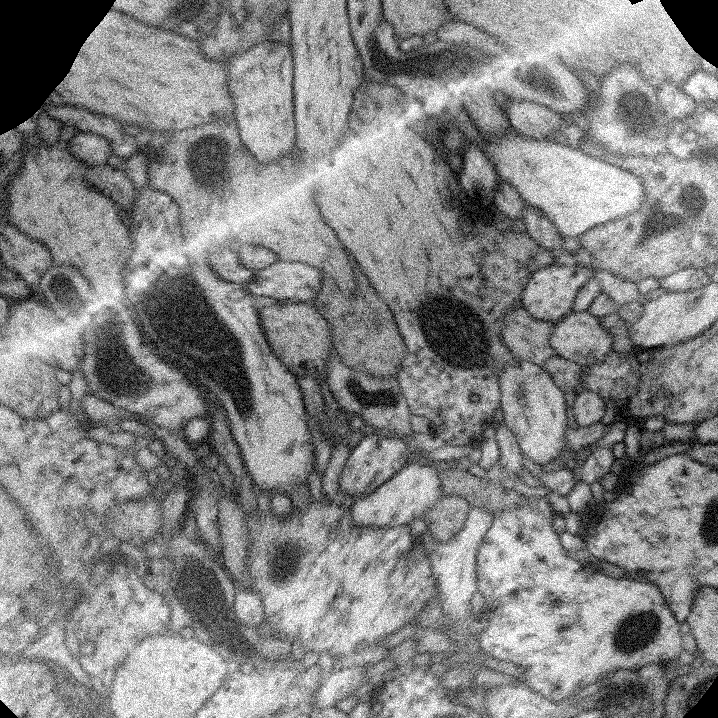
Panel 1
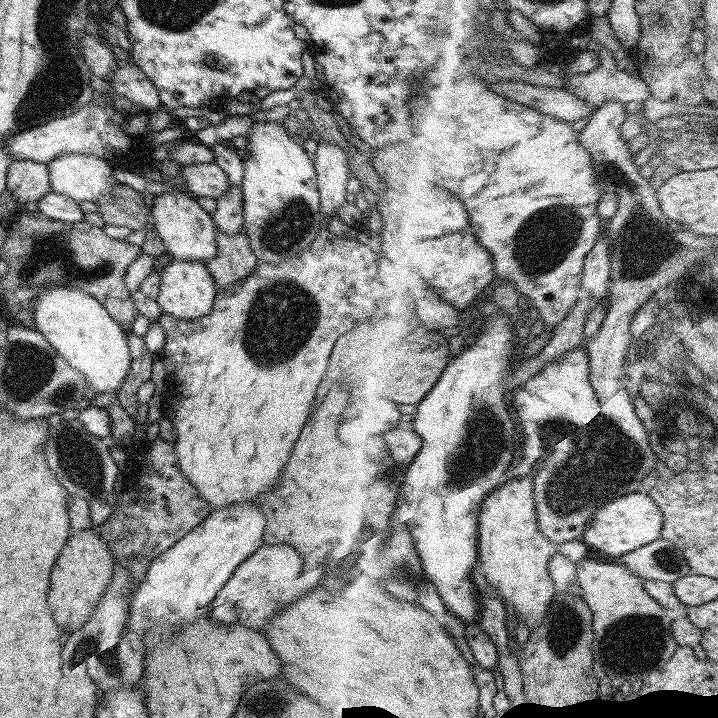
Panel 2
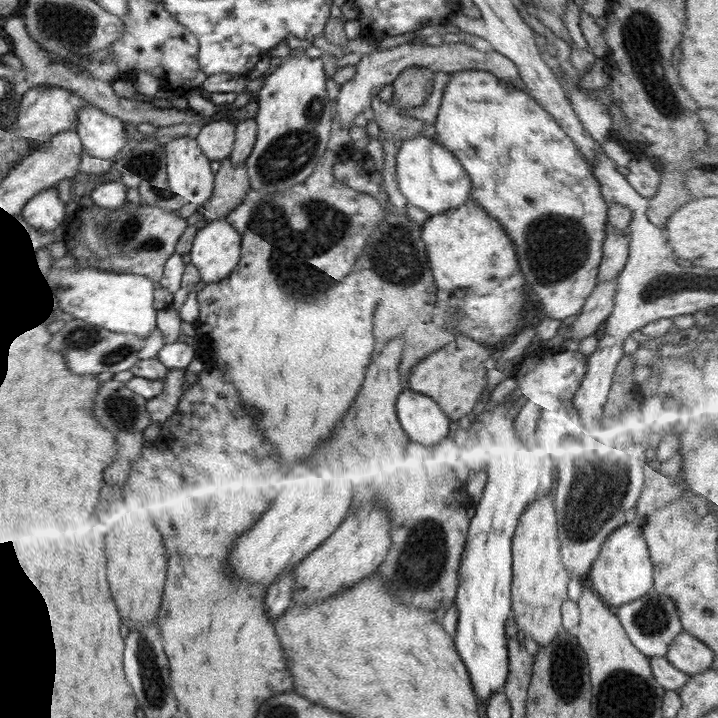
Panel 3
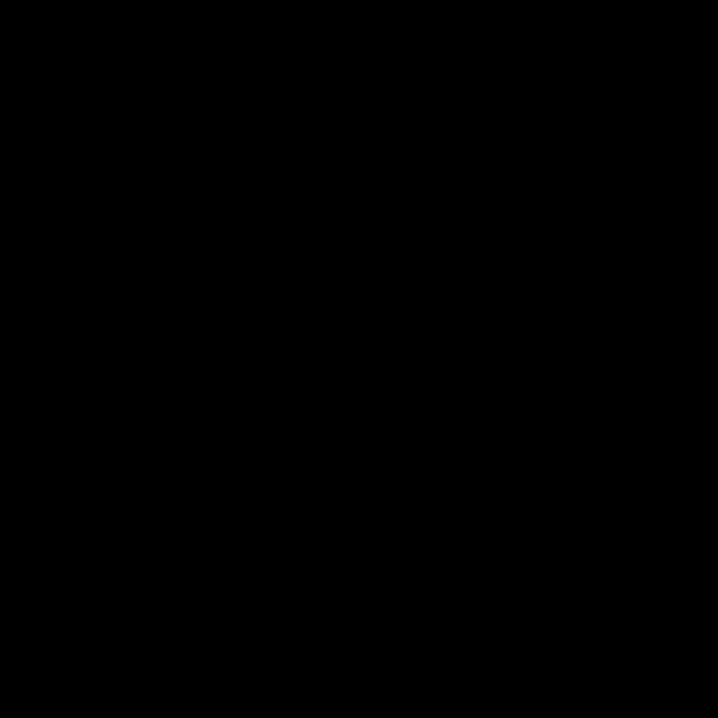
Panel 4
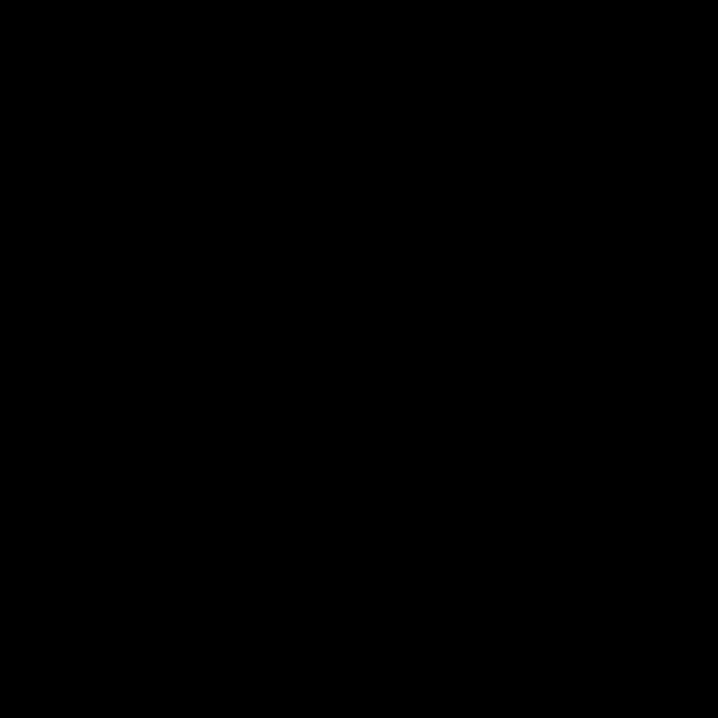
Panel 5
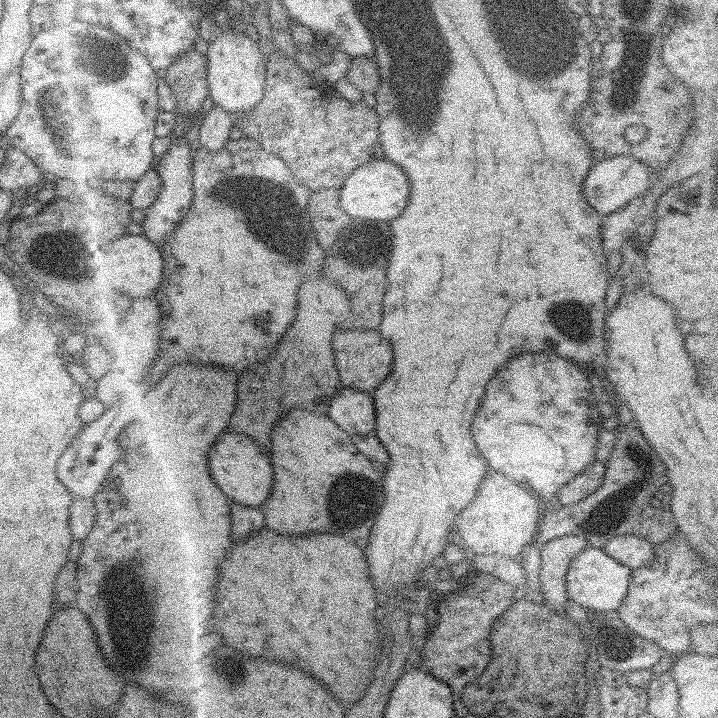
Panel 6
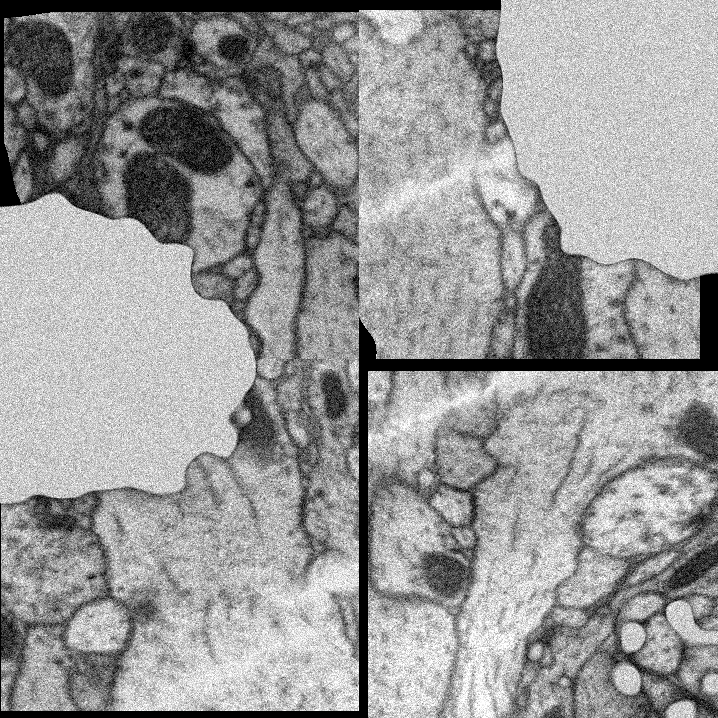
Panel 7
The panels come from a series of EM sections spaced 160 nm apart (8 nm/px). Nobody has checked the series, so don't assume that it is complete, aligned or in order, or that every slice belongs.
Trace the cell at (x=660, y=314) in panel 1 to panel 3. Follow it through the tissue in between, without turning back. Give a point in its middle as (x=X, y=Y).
(x=103, y=136)

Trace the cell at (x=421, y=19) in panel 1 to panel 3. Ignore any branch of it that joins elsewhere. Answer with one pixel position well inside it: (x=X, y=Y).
(x=136, y=564)

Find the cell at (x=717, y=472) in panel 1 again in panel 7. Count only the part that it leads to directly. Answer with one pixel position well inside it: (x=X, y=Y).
(x=228, y=101)

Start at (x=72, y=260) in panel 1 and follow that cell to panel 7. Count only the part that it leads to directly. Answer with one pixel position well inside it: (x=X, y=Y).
(x=597, y=576)

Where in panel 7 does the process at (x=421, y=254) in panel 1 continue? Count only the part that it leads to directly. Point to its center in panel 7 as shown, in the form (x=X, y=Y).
(x=353, y=315)

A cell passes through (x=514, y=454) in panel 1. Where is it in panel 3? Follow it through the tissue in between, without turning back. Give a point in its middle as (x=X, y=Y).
(x=373, y=70)

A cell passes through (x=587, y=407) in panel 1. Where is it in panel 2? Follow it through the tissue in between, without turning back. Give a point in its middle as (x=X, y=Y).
(x=205, y=180)

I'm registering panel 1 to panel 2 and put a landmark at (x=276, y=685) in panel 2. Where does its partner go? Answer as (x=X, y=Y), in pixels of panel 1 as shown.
(x=208, y=33)

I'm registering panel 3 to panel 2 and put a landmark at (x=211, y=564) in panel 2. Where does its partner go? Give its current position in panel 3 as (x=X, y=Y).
(x=282, y=554)

